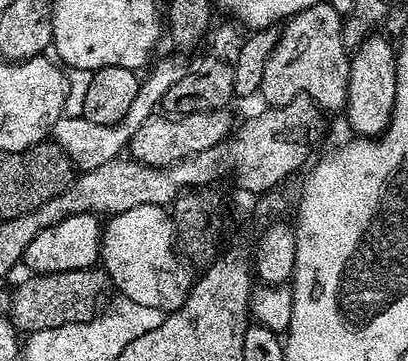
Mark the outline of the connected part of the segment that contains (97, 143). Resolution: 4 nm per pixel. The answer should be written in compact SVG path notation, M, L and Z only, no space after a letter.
M177 59L159 60L157 68L149 76L144 76L143 85L139 89L131 109L127 109L127 113L123 116L120 123L99 125L95 121L85 118L80 113L74 113L74 115L66 114L53 126L51 132L52 142L59 144L68 153L78 172L99 169L99 165L107 165L107 161L116 159L122 154L133 134L149 119L153 118L155 112L161 107L161 102L167 93L167 89L171 89L171 85L175 85L175 81L182 79L186 70L186 64L181 64Z

